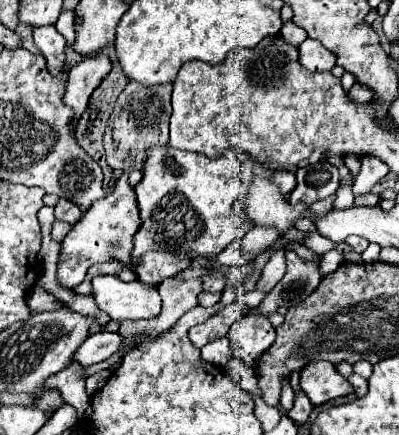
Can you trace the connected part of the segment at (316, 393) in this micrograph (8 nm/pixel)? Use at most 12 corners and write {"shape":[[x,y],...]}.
{"shape":[[310,362],[300,386],[316,406],[352,392],[334,364]]}

